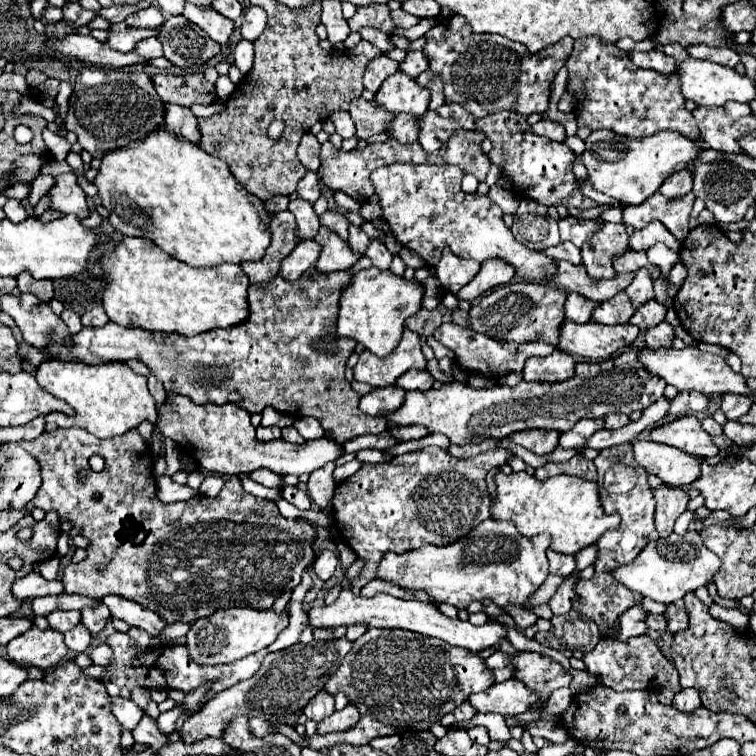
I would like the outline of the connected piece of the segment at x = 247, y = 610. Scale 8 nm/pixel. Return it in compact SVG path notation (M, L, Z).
M230 607L230 609L218 609L210 617L202 617L192 623L188 631L188 651L192 653L194 661L200 661L200 665L218 665L218 663L232 663L236 659L242 659L250 653L256 653L270 643L276 641L282 629L288 627L288 613L276 613L274 609L252 609L252 607Z

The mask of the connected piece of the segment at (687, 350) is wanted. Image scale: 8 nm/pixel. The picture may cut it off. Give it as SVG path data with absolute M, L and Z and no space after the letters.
M684 347L680 349L660 349L660 351L650 351L650 349L642 349L640 351L640 361L644 361L644 367L666 379L666 383L674 385L678 391L700 391L704 395L722 395L722 393L736 393L736 395L752 395L746 379L740 373L734 373L726 361L720 355L710 355L710 353L702 353L698 347Z

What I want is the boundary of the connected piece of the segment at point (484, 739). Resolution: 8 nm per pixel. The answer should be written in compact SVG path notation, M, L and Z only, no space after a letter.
M464 727L466 733L472 737L472 741L480 743L480 745L488 745L490 743L490 737L488 737L488 731L484 727Z

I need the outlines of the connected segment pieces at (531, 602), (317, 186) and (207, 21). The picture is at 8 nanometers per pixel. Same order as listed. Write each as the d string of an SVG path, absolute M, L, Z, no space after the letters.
M548 575L548 579L542 583L542 587L538 591L532 593L532 597L528 597L528 603L526 603L526 609L532 609L532 607L538 607L542 603L546 603L554 591L562 585L564 577L558 577L558 575Z
M308 171L304 179L300 179L300 185L298 185L298 197L304 199L304 201L310 201L310 203L316 203L316 199L320 197L320 189L322 189L322 183L320 183L320 177L318 173L314 171Z
M186 3L182 15L188 21L192 21L194 25L198 25L200 29L204 29L210 35L210 39L216 41L218 45L226 45L232 31L234 31L234 21L228 21L226 17L216 13L212 7L210 9L200 9L192 3Z

